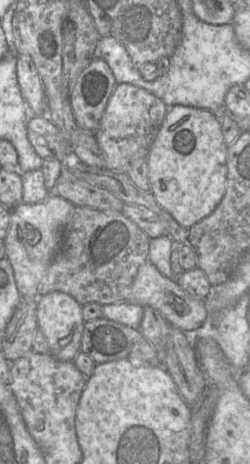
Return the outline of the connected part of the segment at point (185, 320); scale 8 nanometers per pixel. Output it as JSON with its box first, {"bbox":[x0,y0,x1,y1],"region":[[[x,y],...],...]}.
{"bbox":[128,260,210,337],"region":[[[149,260],[138,269],[130,286],[128,302],[158,310],[170,325],[188,333],[191,337],[197,337],[197,329],[207,323],[210,318],[204,299],[189,295],[179,286],[176,279],[165,277]]]}

